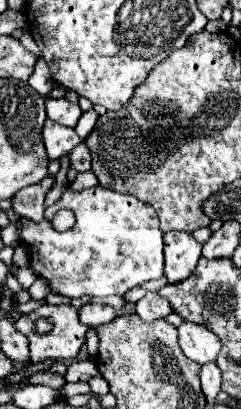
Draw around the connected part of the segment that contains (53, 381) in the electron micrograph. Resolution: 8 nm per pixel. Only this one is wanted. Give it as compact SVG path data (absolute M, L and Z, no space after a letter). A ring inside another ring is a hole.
M38 372L38 374L22 380L22 382L28 382L28 380L30 382L36 382L36 384L46 384L46 386L56 388L56 390L62 390L62 386L66 384L64 376L62 374L56 374L56 372Z

